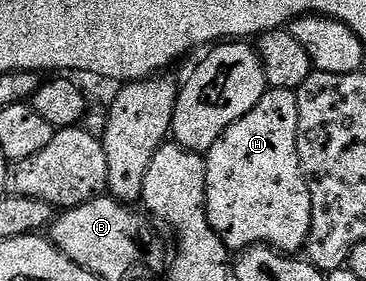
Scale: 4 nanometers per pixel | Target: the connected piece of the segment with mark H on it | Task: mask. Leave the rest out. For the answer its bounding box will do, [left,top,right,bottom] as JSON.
[204,89,312,255]

